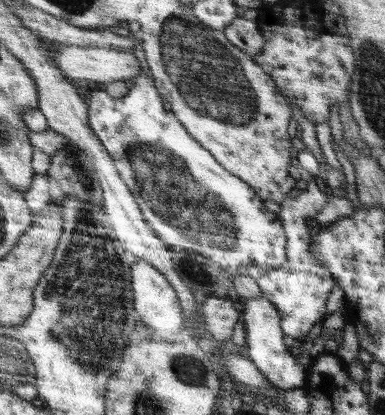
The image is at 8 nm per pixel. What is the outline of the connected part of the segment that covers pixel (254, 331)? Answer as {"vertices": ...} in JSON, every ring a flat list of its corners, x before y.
{"vertices":[[264,296,248,299,243,310,245,322,245,345,250,360,256,368,279,389,296,389,302,387,307,371,304,365,300,365,284,343,284,333,281,329,281,318,276,306]]}

